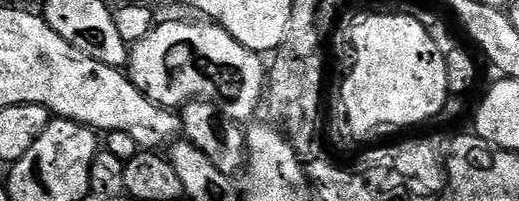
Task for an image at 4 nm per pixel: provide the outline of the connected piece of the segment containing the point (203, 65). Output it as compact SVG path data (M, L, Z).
M210 20L199 22L163 22L160 21L141 40L130 43L127 52L125 73L127 78L142 92L150 102L168 108L182 108L189 102L201 101L214 104L220 115L228 123L250 123L255 109L260 109L265 98L265 83L269 74L265 69L265 62L255 51L245 48L225 28Z

